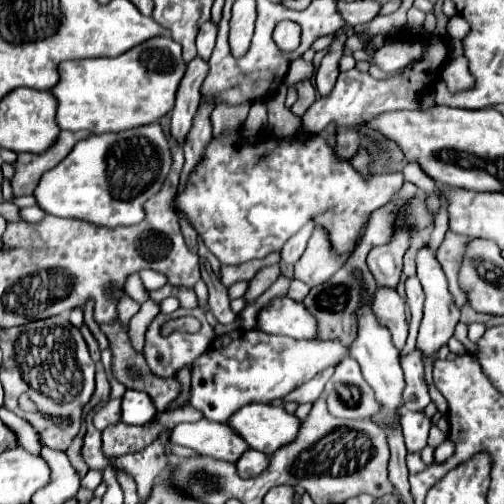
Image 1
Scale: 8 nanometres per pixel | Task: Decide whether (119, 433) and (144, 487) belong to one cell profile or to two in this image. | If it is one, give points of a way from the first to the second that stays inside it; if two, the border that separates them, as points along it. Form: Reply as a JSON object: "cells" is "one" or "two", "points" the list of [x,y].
{"cells":"two","points":[[114,462],[120,456],[142,451],[165,429]]}

